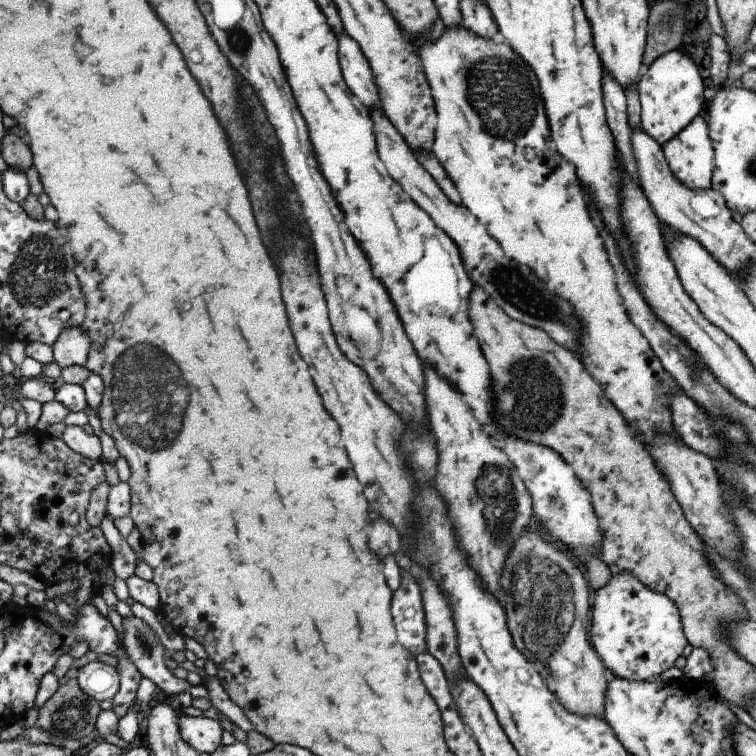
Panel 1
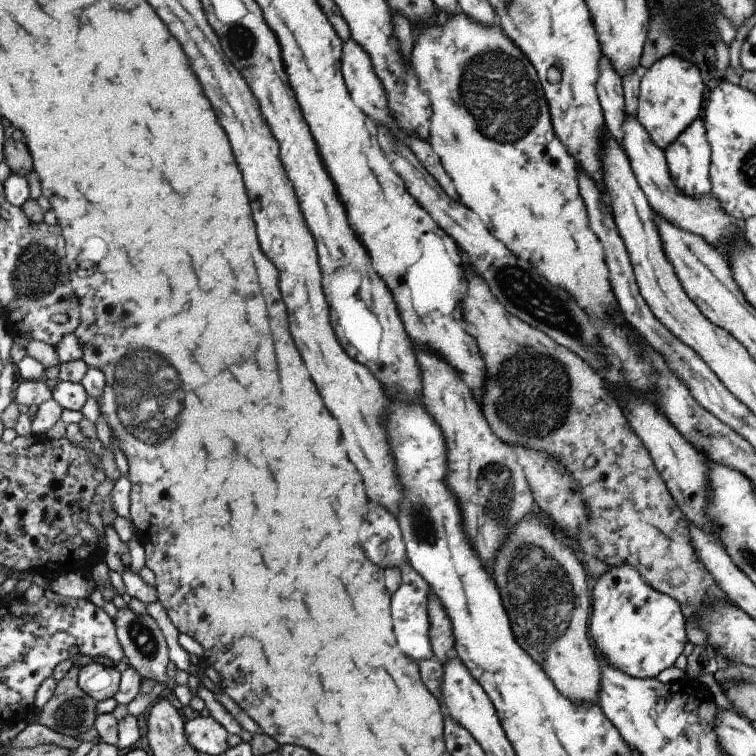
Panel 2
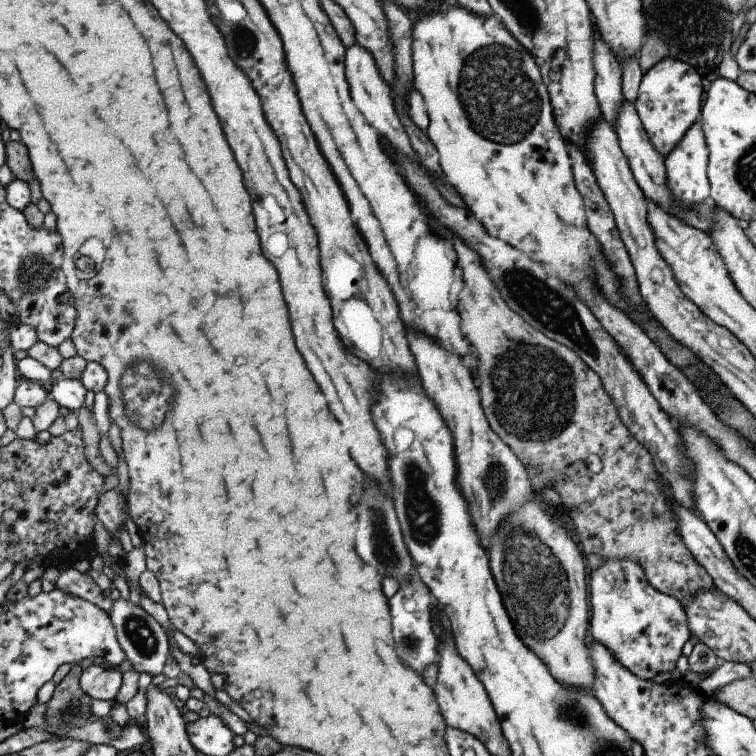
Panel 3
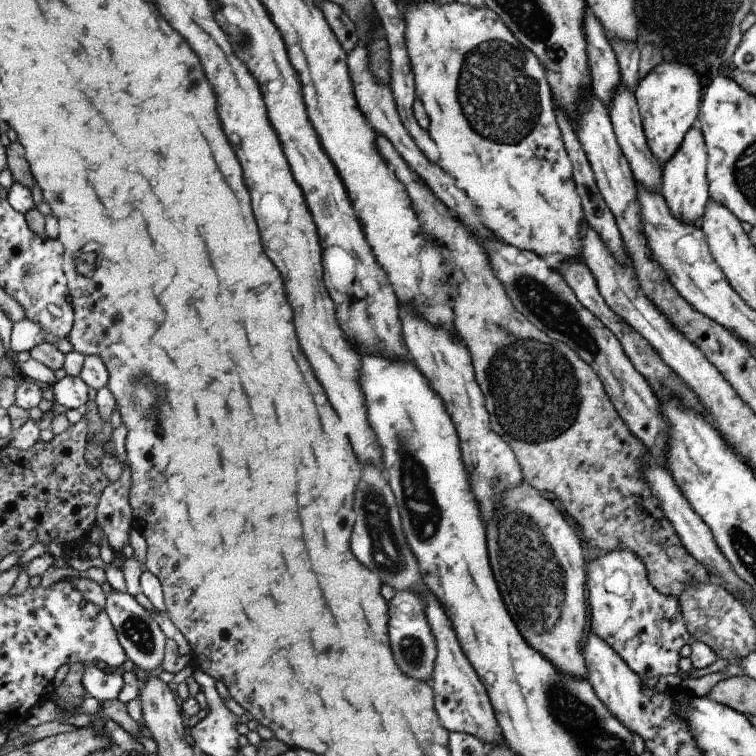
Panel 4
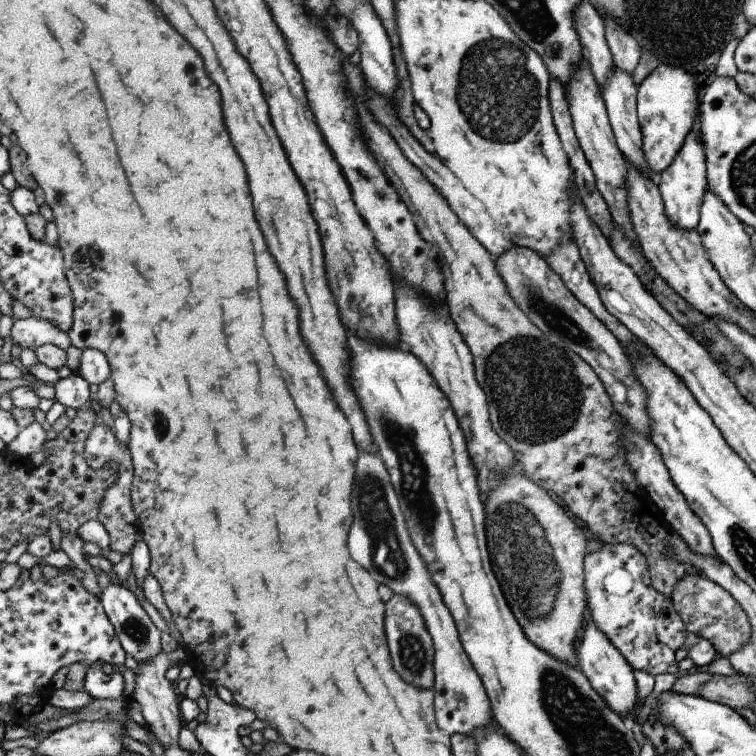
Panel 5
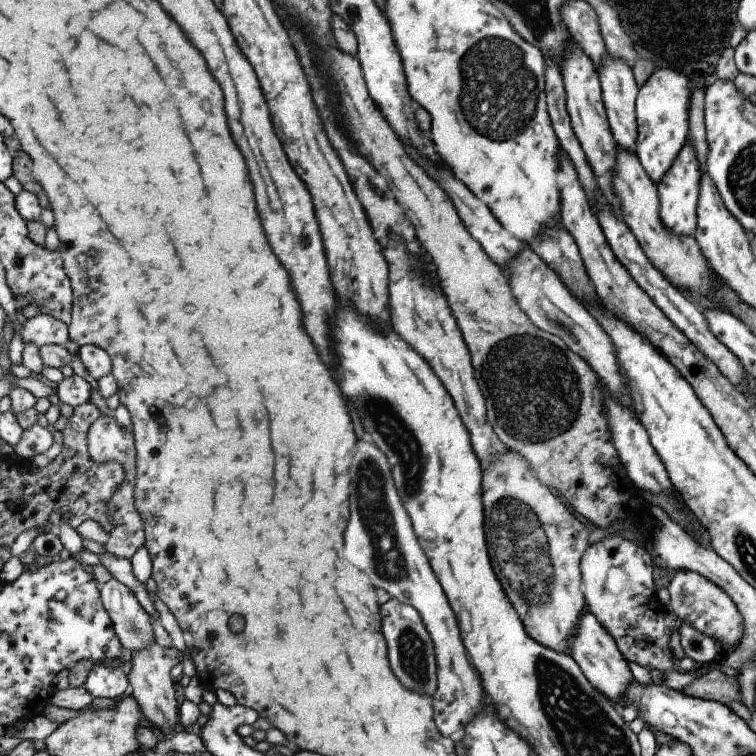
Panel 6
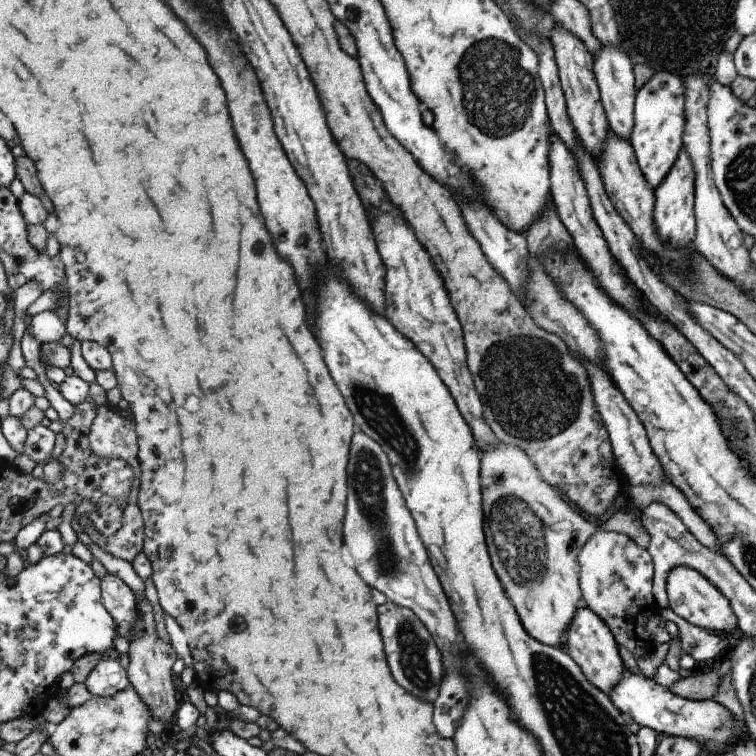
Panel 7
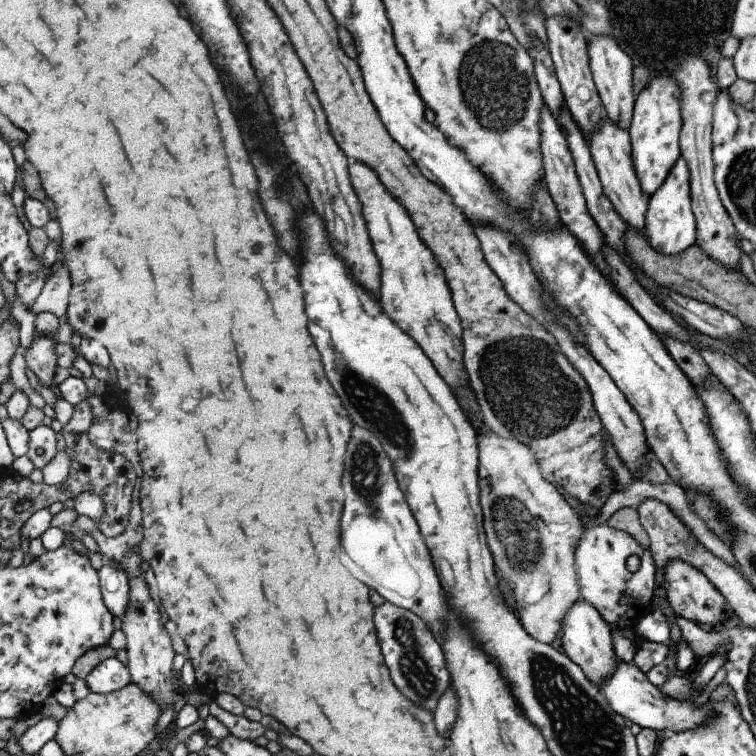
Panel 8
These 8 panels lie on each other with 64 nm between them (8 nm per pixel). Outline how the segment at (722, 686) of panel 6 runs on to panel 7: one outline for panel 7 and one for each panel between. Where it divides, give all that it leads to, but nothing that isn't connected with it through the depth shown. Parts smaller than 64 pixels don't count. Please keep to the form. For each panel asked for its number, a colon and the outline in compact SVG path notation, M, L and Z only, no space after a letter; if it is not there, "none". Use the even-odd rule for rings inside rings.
7: M713 666L713 670L709 672L695 670L695 674L691 674L689 678L681 678L673 686L669 686L669 690L681 698L703 702L703 700L711 700L711 696L719 688L719 682L721 682L721 676L717 674L717 668Z

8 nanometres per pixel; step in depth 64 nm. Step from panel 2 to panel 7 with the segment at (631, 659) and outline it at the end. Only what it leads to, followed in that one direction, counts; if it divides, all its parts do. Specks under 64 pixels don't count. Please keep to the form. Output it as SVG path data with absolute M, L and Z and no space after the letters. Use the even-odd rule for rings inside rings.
M595 532L583 546L577 560L579 590L583 596L581 606L595 612L613 634L617 646L623 646L641 664L643 656L651 654L653 648L659 646L645 630L645 622L659 610L653 596L655 572L651 554L625 534Z

